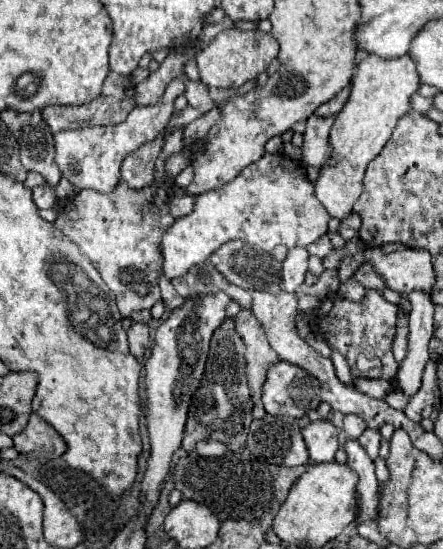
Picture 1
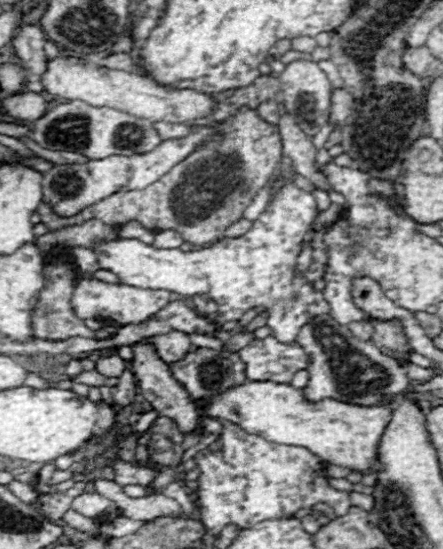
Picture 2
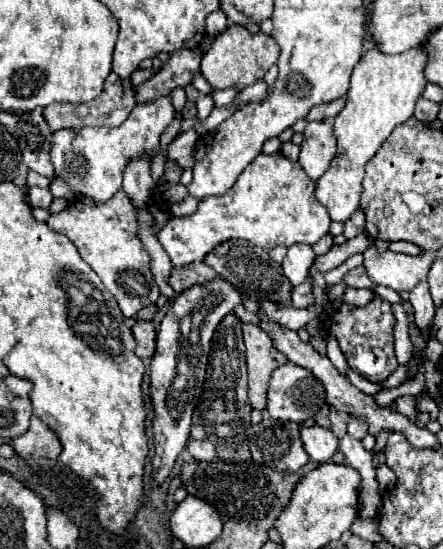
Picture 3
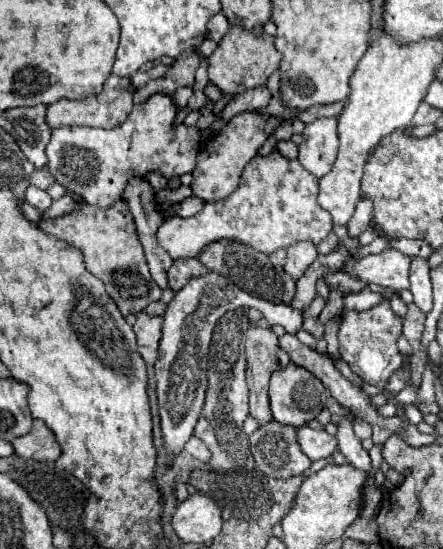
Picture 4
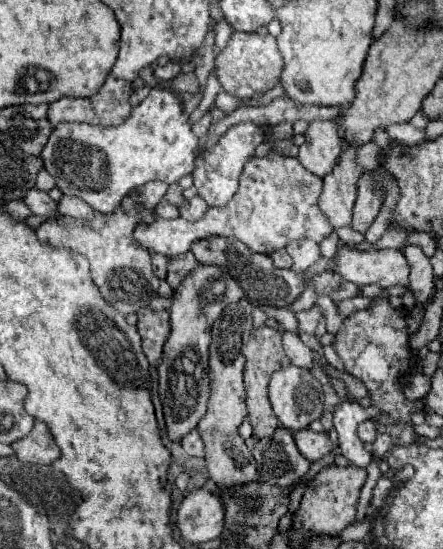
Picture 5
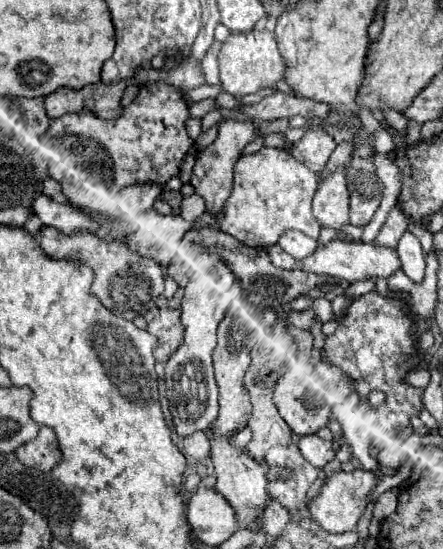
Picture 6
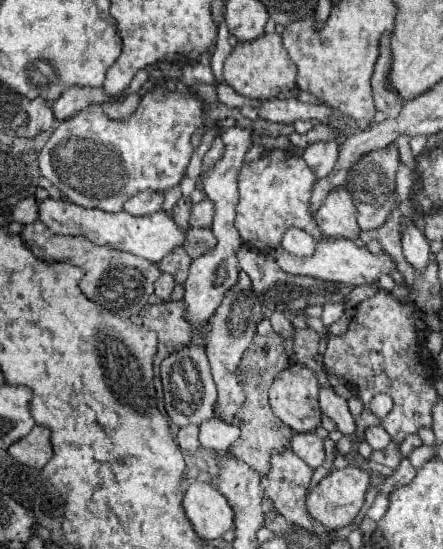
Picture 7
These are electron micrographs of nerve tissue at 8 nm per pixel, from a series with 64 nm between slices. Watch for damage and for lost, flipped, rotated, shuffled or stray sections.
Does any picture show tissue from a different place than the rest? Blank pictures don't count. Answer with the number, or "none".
2

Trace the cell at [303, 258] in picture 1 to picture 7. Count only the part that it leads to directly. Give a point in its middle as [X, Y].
[296, 241]

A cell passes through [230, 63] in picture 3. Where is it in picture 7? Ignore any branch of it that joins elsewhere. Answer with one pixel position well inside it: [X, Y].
[259, 69]

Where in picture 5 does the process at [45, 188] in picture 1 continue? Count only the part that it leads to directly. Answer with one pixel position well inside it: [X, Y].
[40, 202]

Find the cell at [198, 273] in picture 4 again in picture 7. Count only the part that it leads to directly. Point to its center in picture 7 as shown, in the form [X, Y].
[178, 264]

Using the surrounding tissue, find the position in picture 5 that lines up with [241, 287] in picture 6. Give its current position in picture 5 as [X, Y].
[248, 290]

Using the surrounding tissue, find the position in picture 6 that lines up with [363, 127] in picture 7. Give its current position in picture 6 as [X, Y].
[357, 123]

